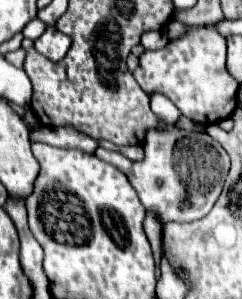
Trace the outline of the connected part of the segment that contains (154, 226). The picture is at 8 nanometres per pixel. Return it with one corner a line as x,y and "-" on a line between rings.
153,210
147,212
145,222
143,222
143,228
145,228
145,234
147,234
147,238
149,238
149,242
151,242
151,248
153,248
155,266
157,266
157,268
155,268
155,276
157,276
157,280
159,280
159,264
161,264
161,224
159,224
159,220
157,220
157,216
155,216

